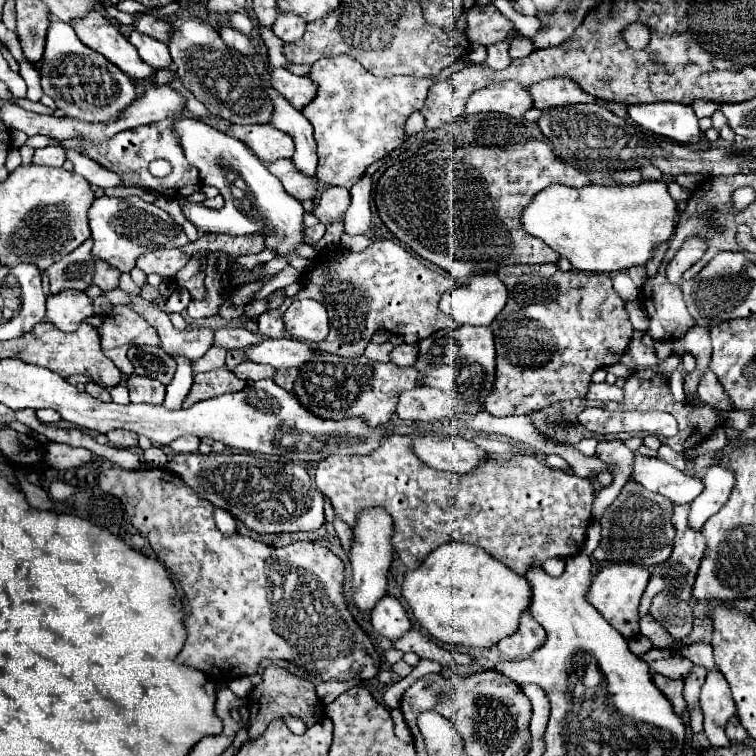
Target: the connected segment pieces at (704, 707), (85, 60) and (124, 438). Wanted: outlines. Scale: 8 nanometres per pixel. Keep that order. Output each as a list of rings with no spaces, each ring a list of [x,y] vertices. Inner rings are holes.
[[[709,669],[699,697],[701,711],[705,715],[705,735],[713,747],[729,747],[731,741],[725,735],[727,721],[735,715],[735,703],[729,683],[719,669]]]
[[[53,21],[47,29],[45,53],[41,59],[41,87],[43,87],[43,93],[55,101],[57,109],[65,111],[65,117],[85,121],[85,123],[115,121],[121,115],[121,111],[127,109],[135,101],[135,83],[121,69],[117,69],[111,61],[107,61],[101,53],[83,45],[79,37],[75,35],[73,27],[65,21]]]
[[[113,429],[107,433],[109,443],[113,443],[115,447],[137,447],[137,435],[133,431],[123,431],[123,429]]]

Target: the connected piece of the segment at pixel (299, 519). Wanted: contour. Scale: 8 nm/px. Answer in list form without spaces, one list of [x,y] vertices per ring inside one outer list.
[[[189,453],[173,455],[167,469],[181,475],[181,479],[201,497],[229,511],[235,519],[243,521],[249,529],[257,533],[271,535],[291,531],[315,531],[325,523],[325,497],[321,491],[317,491],[307,469],[297,463],[275,463],[247,453]]]

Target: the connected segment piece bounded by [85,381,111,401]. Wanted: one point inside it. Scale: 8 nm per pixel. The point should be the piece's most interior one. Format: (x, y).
(93, 389)

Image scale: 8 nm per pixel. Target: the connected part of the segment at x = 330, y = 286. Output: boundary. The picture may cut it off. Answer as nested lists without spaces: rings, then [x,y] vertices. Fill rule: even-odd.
[[[377,239],[361,253],[335,249],[325,257],[317,257],[315,267],[303,275],[303,287],[295,299],[315,299],[329,311],[331,333],[325,343],[313,344],[314,350],[339,357],[361,357],[379,329],[393,335],[413,333],[421,339],[439,329],[455,329],[455,321],[437,305],[441,295],[453,287],[449,275],[425,267],[405,247],[391,239]]]

